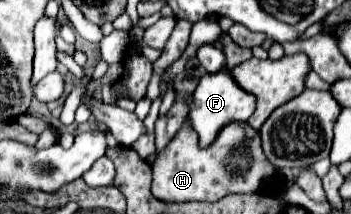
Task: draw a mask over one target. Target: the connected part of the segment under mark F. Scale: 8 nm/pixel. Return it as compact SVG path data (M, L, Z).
M228 71L214 75L206 73L204 77L200 77L200 83L194 91L194 101L190 105L188 119L192 129L198 133L200 143L206 147L218 135L218 129L222 129L222 125L230 121L248 121L254 109L256 109L256 97L252 93L246 93Z

